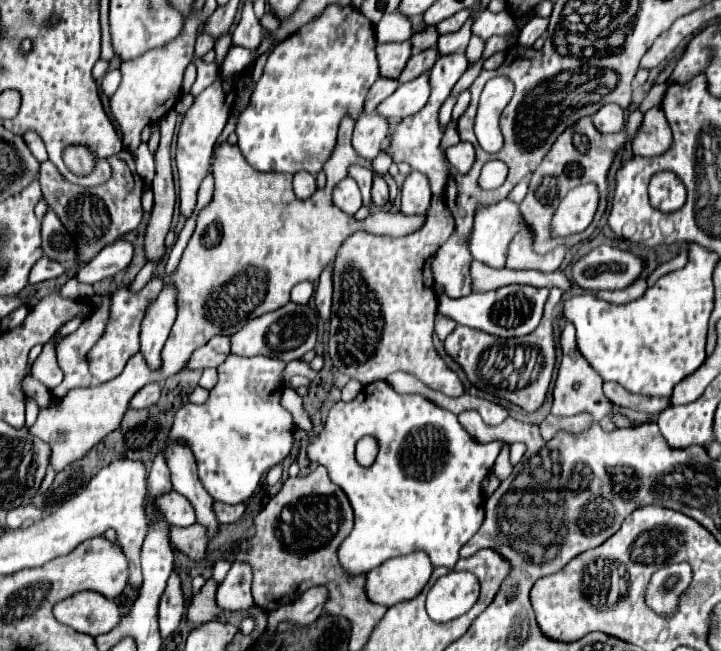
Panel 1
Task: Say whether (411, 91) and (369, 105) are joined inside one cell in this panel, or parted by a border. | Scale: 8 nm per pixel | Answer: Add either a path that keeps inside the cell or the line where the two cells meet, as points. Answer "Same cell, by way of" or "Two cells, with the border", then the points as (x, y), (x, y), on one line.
Two cells, with the border (375, 113), (376, 108), (380, 105), (380, 102), (383, 102), (386, 98), (388, 98), (388, 96), (391, 96), (398, 89), (399, 84)

